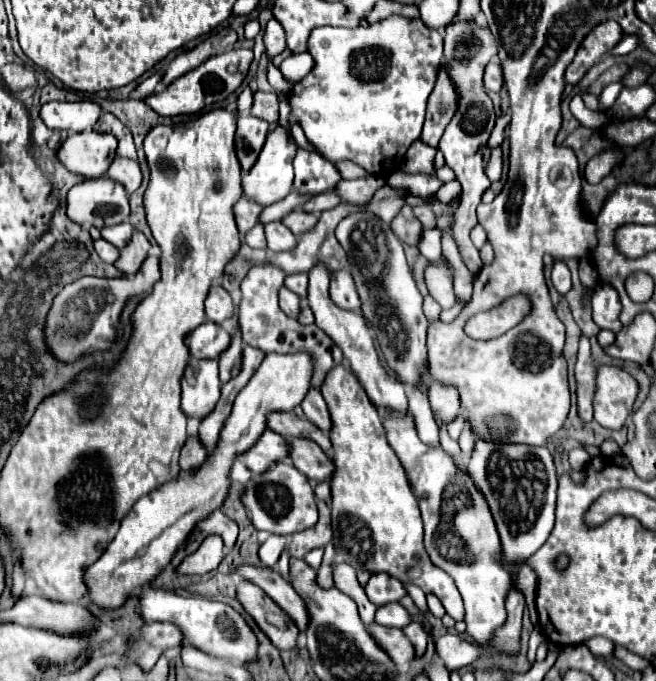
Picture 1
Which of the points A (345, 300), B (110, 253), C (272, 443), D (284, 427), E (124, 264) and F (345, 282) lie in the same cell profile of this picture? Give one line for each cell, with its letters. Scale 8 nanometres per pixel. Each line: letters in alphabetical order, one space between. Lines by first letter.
A F
B
C
D
E

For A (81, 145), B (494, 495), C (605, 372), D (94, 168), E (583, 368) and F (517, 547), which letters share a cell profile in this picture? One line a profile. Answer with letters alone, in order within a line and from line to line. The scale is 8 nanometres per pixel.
A D
B F
C
E

